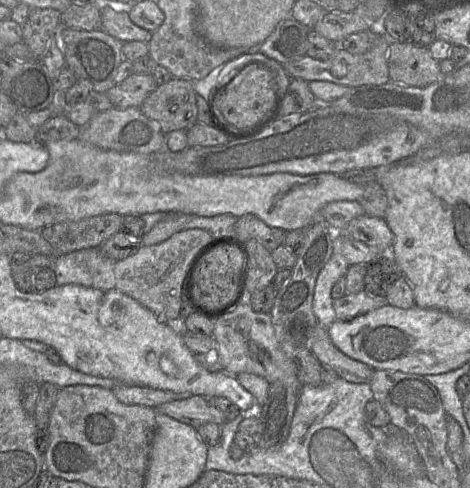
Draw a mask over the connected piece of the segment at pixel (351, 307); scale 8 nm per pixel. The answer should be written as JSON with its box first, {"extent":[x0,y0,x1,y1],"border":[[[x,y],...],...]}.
{"extent":[333,290,387,321],"border":[[[364,290],[356,294],[345,294],[341,298],[333,299],[333,307],[338,321],[351,321],[387,304],[387,298],[369,297]]]}

